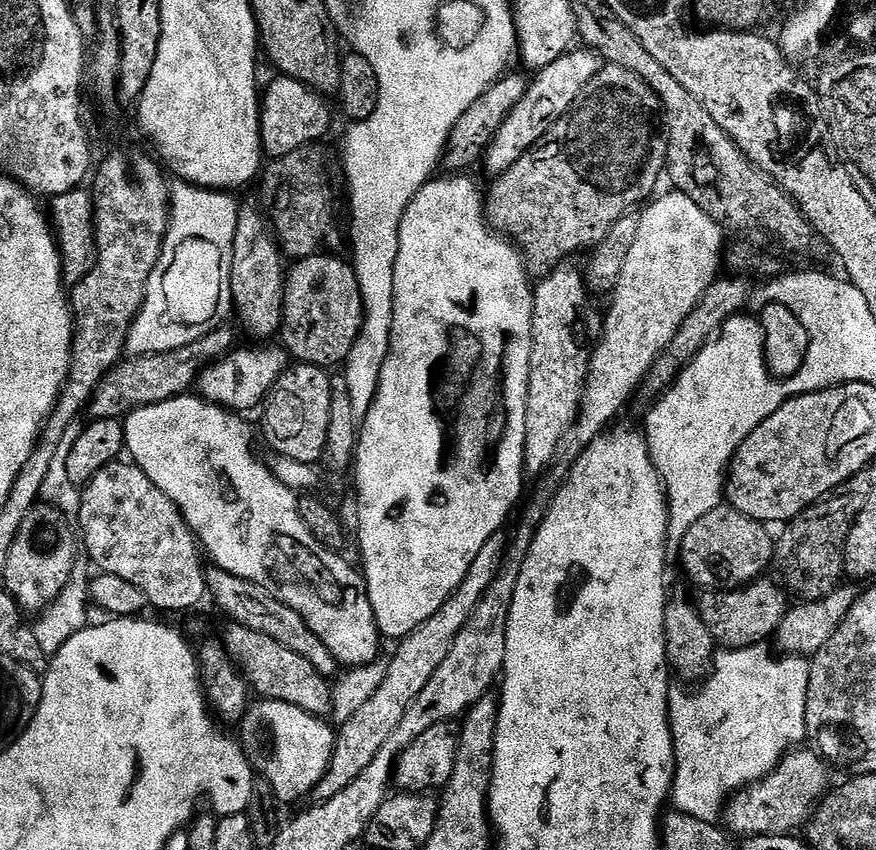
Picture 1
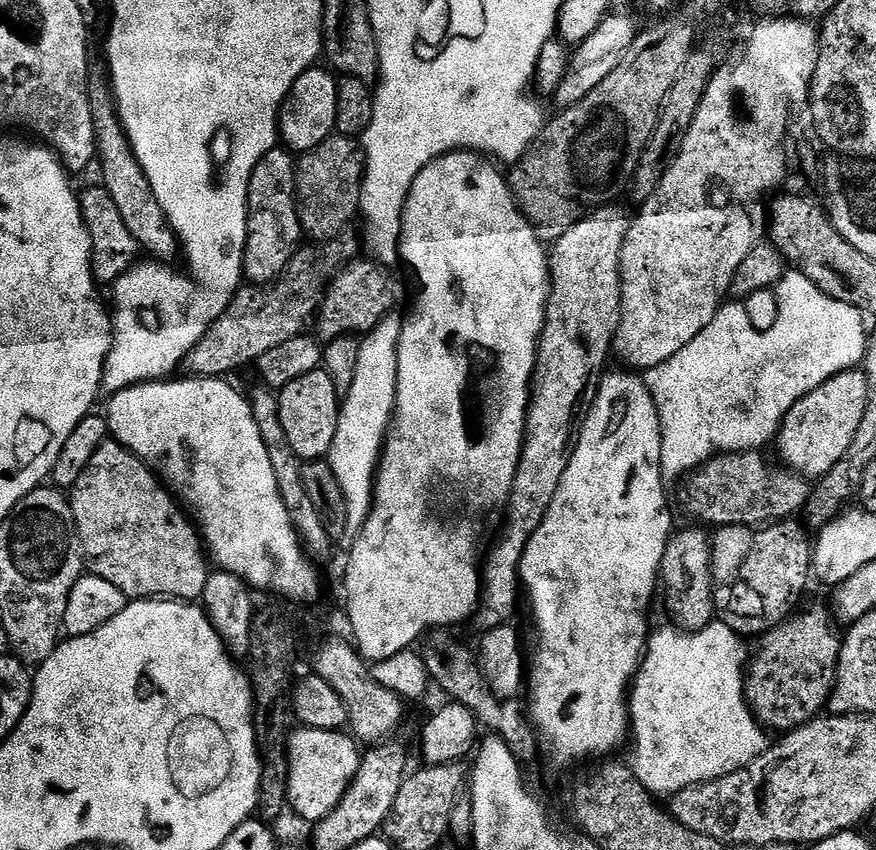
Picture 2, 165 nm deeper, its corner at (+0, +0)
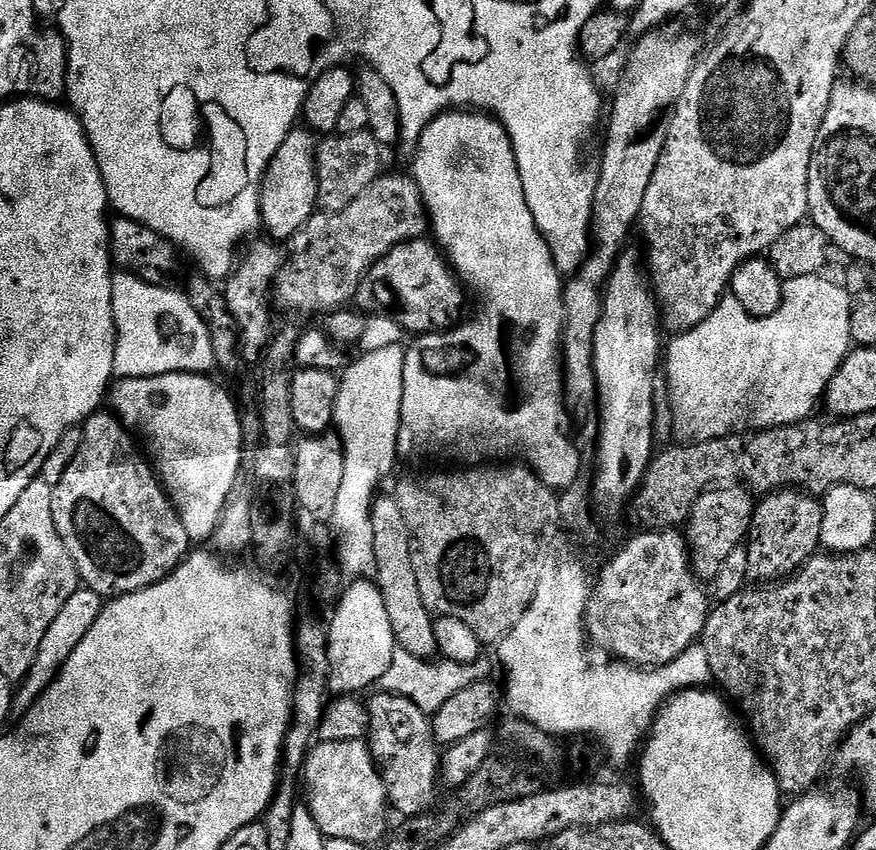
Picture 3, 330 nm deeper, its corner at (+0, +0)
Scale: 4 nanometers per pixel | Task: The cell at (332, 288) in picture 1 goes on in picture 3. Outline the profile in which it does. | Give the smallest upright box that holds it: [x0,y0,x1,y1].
[354,238,465,334]

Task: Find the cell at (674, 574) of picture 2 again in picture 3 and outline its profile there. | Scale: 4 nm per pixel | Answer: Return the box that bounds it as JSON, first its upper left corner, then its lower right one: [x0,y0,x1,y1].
[686,486,753,582]

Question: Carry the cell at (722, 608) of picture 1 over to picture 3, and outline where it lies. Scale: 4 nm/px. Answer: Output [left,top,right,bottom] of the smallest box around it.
[747,488,824,582]

